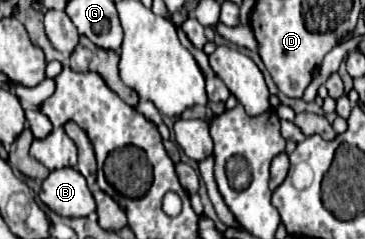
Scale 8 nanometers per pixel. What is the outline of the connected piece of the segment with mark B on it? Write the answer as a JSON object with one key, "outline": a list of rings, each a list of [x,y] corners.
{"outline":[[[75,168],[53,170],[43,182],[39,198],[59,216],[79,218],[95,212],[95,198]]]}

